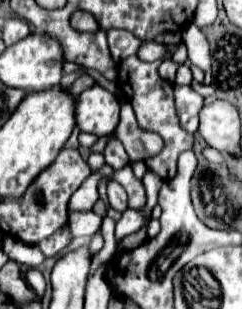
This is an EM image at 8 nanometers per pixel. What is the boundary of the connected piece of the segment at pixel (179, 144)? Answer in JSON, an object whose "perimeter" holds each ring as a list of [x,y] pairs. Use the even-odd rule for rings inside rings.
{"perimeter":[[[129,56],[127,60],[123,60],[119,64],[119,86],[123,90],[123,94],[127,96],[129,104],[135,110],[137,122],[143,130],[151,130],[157,132],[163,140],[165,140],[165,148],[161,154],[145,160],[147,170],[155,172],[159,178],[173,178],[177,172],[177,158],[183,150],[193,148],[193,134],[187,134],[177,120],[175,114],[175,104],[173,104],[173,84],[163,80],[157,72],[157,68],[162,60],[154,62],[143,62],[139,56]]]}

